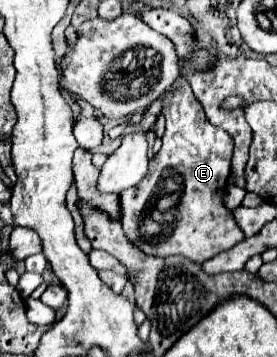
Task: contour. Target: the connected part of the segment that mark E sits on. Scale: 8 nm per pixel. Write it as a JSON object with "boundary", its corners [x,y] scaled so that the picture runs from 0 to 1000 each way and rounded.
{"boundary":[[[668,232],[653,249],[617,255],[596,272],[588,294],[596,322],[596,373],[581,423],[538,451],[531,496],[495,518],[437,541],[437,636],[458,669],[552,720],[625,720],[653,714],[690,731],[747,731],[798,703],[834,697],[863,675],[884,669],[877,647],[841,613],[841,597],[812,580],[805,552],[819,529],[819,496],[834,479],[834,378],[812,361],[762,350],[718,294],[711,272],[690,261],[690,244]]]}

